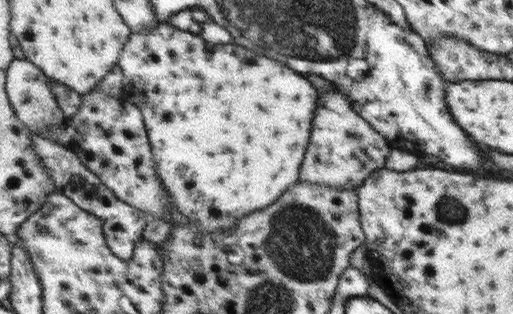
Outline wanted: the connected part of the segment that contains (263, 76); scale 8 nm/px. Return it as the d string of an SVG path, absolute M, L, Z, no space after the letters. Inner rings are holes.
M159 22L159 25L153 29L143 29L140 33L133 33L127 45L124 46L119 59L119 66L123 69L124 74L124 98L128 102L136 104L143 111L159 176L163 179L165 188L171 193L171 200L173 201L171 214L180 210L184 215L187 215L191 219L193 227L196 227L196 234L198 234L198 229L200 234L211 234L232 229L237 221L242 220L245 215L271 206L284 195L290 186L294 186L300 181L302 161L304 161L309 149L308 145L311 143L312 121L316 117L316 107L319 107L320 93L298 71L286 67L280 61L254 55L251 48L240 44L210 43L199 35L177 29L169 22Z

